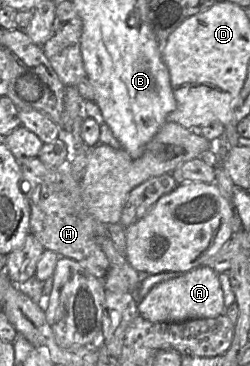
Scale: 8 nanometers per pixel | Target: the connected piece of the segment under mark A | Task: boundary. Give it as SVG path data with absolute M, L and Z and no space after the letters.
M208 266L197 267L174 279L156 284L138 303L139 316L156 323L215 318L224 312L224 296L218 273Z

